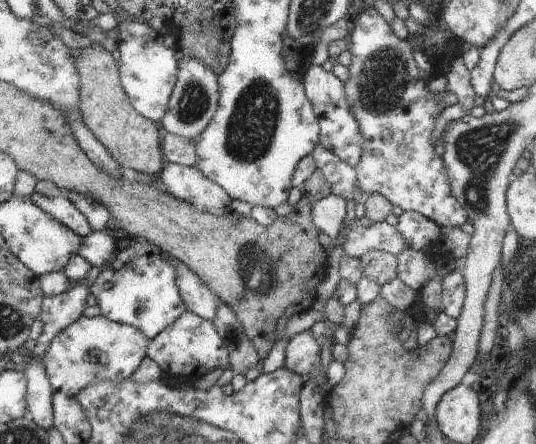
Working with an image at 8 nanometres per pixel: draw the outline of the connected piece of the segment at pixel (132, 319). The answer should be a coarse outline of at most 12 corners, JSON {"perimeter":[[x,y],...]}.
{"perimeter":[[130,241],[91,278],[148,341],[187,311],[165,250]]}

